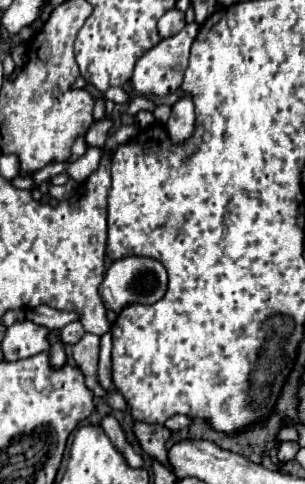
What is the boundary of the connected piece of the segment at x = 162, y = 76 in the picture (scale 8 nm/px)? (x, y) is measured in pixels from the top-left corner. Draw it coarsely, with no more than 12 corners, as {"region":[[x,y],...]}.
{"region":[[198,24],[162,40],[132,74],[140,94],[176,92]]}

